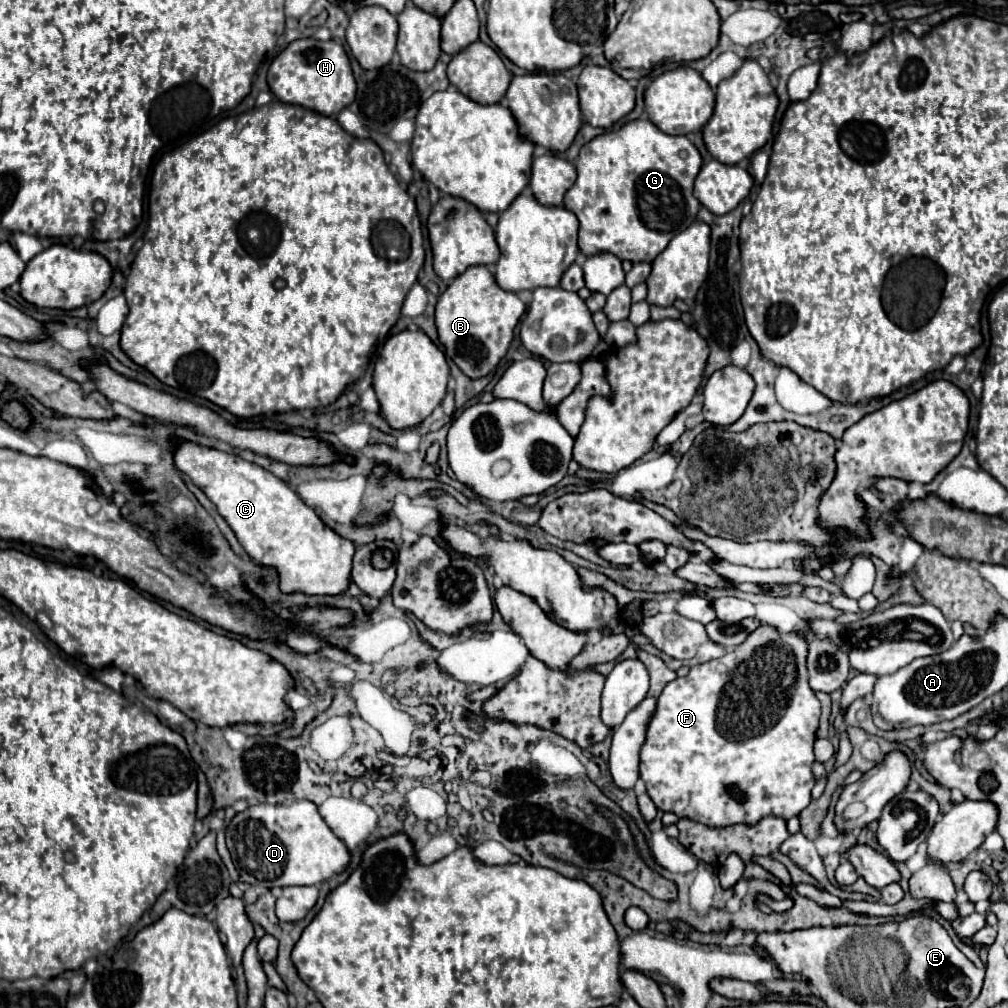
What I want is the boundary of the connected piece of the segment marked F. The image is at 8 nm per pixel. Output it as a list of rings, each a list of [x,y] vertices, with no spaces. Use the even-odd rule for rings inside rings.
[[[759,627],[755,629],[743,645],[739,645],[735,651],[725,653],[721,659],[713,659],[701,665],[691,667],[687,677],[677,677],[671,681],[661,697],[657,699],[657,709],[651,715],[647,723],[647,737],[641,747],[641,779],[647,785],[647,795],[655,803],[655,807],[663,813],[675,813],[677,817],[687,817],[691,821],[699,821],[703,825],[711,827],[727,827],[727,825],[757,825],[763,817],[775,815],[789,821],[791,817],[797,817],[809,803],[811,803],[811,789],[815,785],[815,775],[811,771],[811,765],[815,763],[813,757],[813,741],[815,731],[819,727],[819,701],[813,693],[813,689],[807,683],[807,669],[805,669],[805,657],[807,657],[807,643],[805,637],[799,633],[779,633],[773,627]]]

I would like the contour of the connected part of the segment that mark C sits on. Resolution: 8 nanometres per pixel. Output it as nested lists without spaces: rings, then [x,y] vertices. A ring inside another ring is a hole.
[[[191,441],[175,451],[175,465],[217,505],[255,565],[277,571],[281,593],[341,595],[349,589],[355,545],[331,531],[289,483],[237,455]]]

